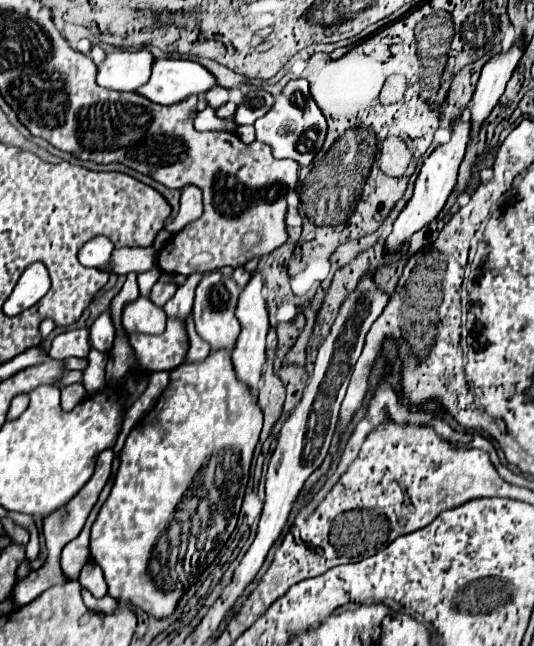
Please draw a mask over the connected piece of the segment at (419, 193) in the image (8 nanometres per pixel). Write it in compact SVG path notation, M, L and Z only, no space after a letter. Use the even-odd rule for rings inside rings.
M456 122L454 128L452 128L452 138L448 144L444 146L438 146L422 164L422 170L416 178L416 186L414 186L414 196L410 198L410 202L406 204L406 208L400 212L400 216L396 218L394 222L394 228L392 232L388 234L386 242L384 242L384 250L388 254L396 254L402 250L402 246L412 238L414 232L418 232L420 228L428 226L432 220L436 220L436 216L440 214L440 210L444 208L450 192L454 190L456 186L456 174L458 174L458 166L464 158L464 152L466 152L466 144L470 140L470 124L464 122Z

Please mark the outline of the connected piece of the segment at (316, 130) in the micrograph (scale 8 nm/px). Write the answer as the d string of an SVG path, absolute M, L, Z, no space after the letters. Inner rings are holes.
M304 78L290 80L284 86L282 94L276 96L276 104L270 108L270 112L260 120L256 120L254 128L256 128L256 140L268 144L272 148L274 158L292 158L300 166L310 166L314 156L322 150L328 132L326 118L318 108L318 104L314 102L308 88L308 80Z

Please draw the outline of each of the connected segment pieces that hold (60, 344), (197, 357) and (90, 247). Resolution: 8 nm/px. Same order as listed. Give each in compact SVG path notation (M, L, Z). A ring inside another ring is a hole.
M88 328L64 332L56 336L50 346L50 358L56 358L56 360L66 360L70 356L88 356L88 352L90 352Z
M190 314L186 320L186 330L189 337L190 347L186 355L185 363L203 361L209 355L211 350L210 345L198 336L192 318L193 315Z
M104 236L92 238L80 252L78 258L84 266L92 268L110 268L112 262L112 242Z

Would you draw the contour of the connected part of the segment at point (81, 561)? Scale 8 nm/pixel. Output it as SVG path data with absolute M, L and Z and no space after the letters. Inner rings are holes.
M114 476L110 477L106 486L100 493L95 506L87 518L82 532L80 532L80 536L78 536L76 540L72 540L70 544L66 544L66 546L64 546L64 550L62 550L60 566L62 566L64 574L66 574L70 580L72 580L72 578L74 578L74 580L78 580L78 578L80 578L80 570L82 570L82 568L84 568L84 564L90 560L89 539L91 526L96 519L102 504L104 504L106 498L108 498L110 494L114 478Z

